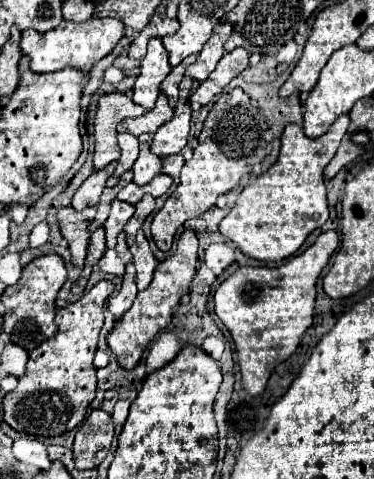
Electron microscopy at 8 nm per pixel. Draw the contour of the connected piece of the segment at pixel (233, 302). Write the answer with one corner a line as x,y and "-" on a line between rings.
336,231
322,233
306,251
278,267
238,267
214,293
214,311
232,333
236,343
242,385
248,393
264,391
270,373
300,345
304,331
314,319
316,281
338,247

